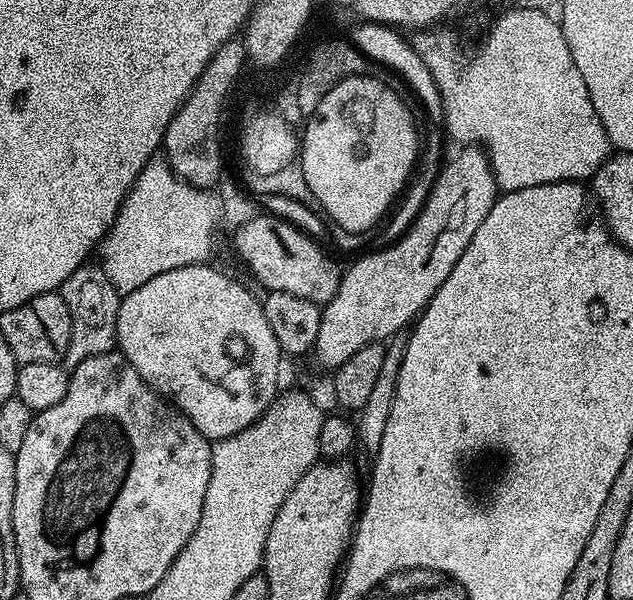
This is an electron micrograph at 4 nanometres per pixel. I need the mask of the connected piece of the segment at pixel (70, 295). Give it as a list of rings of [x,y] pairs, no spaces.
[[[95,262],[81,265],[69,278],[65,278],[61,295],[69,306],[71,315],[71,337],[69,350],[65,354],[63,364],[68,369],[73,369],[85,358],[93,358],[97,354],[116,351],[115,335],[117,334],[117,310],[121,294],[105,278],[105,270]]]

